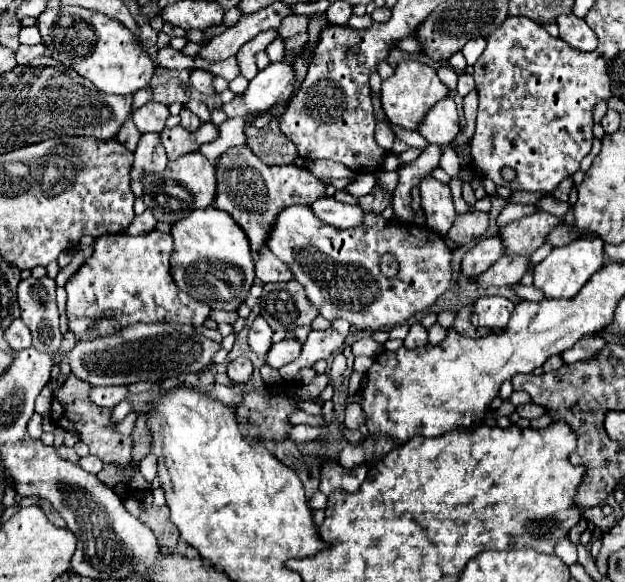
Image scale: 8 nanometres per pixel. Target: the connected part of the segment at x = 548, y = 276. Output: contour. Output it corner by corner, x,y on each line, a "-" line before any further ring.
595,236
575,240
563,248
553,248
551,254
535,266
535,288
539,288
545,298
573,298
585,286
585,282
603,268
603,244
605,242

